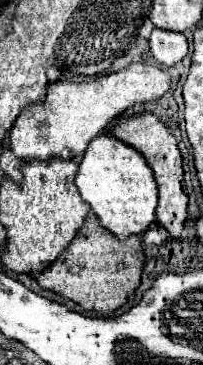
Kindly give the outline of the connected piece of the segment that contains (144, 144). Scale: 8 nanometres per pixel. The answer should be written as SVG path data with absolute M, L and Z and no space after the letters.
M143 113L135 115L133 119L121 119L113 129L111 135L127 143L129 147L137 149L149 167L155 173L155 181L159 187L159 205L157 205L157 219L159 225L169 231L171 237L179 237L183 227L185 227L185 217L187 217L187 195L183 191L183 165L181 165L181 153L177 149L177 141L171 135L171 131L153 115L153 113Z

